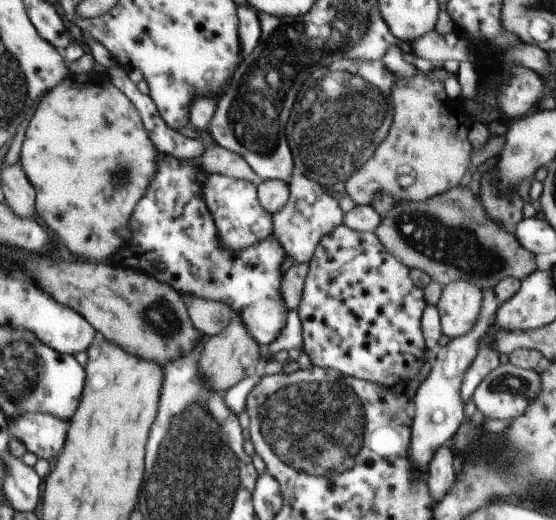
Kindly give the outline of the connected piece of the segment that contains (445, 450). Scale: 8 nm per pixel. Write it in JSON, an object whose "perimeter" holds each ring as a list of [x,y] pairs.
{"perimeter":[[[443,445],[439,447],[433,461],[429,463],[429,471],[427,475],[429,493],[436,498],[436,503],[439,503],[449,489],[455,485],[455,457],[451,451],[451,447]]]}

